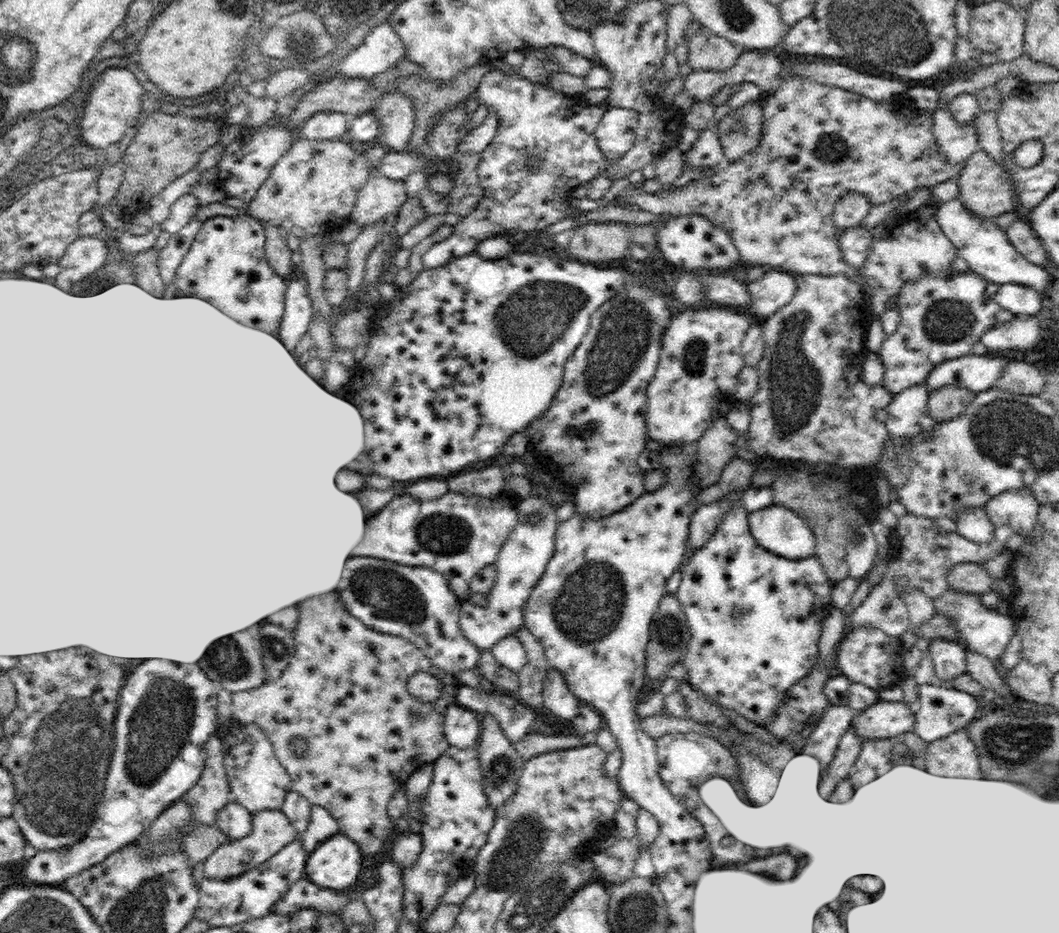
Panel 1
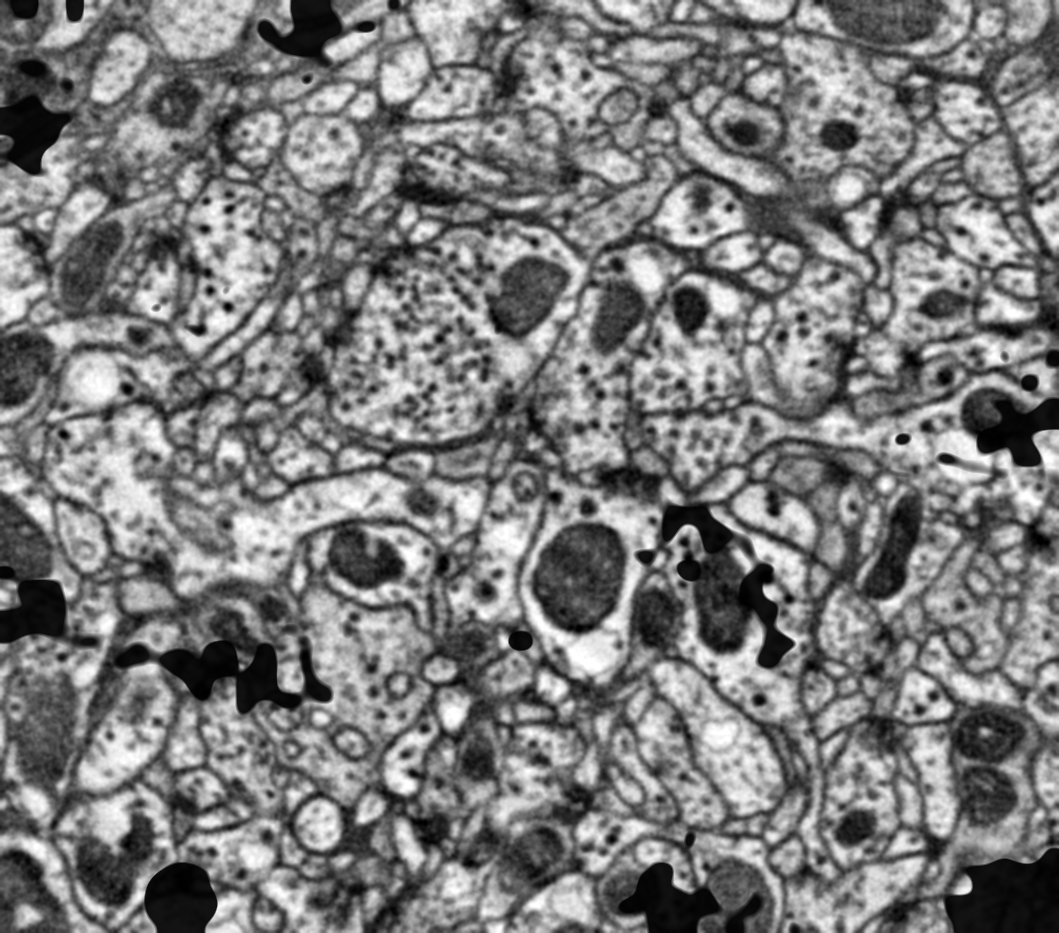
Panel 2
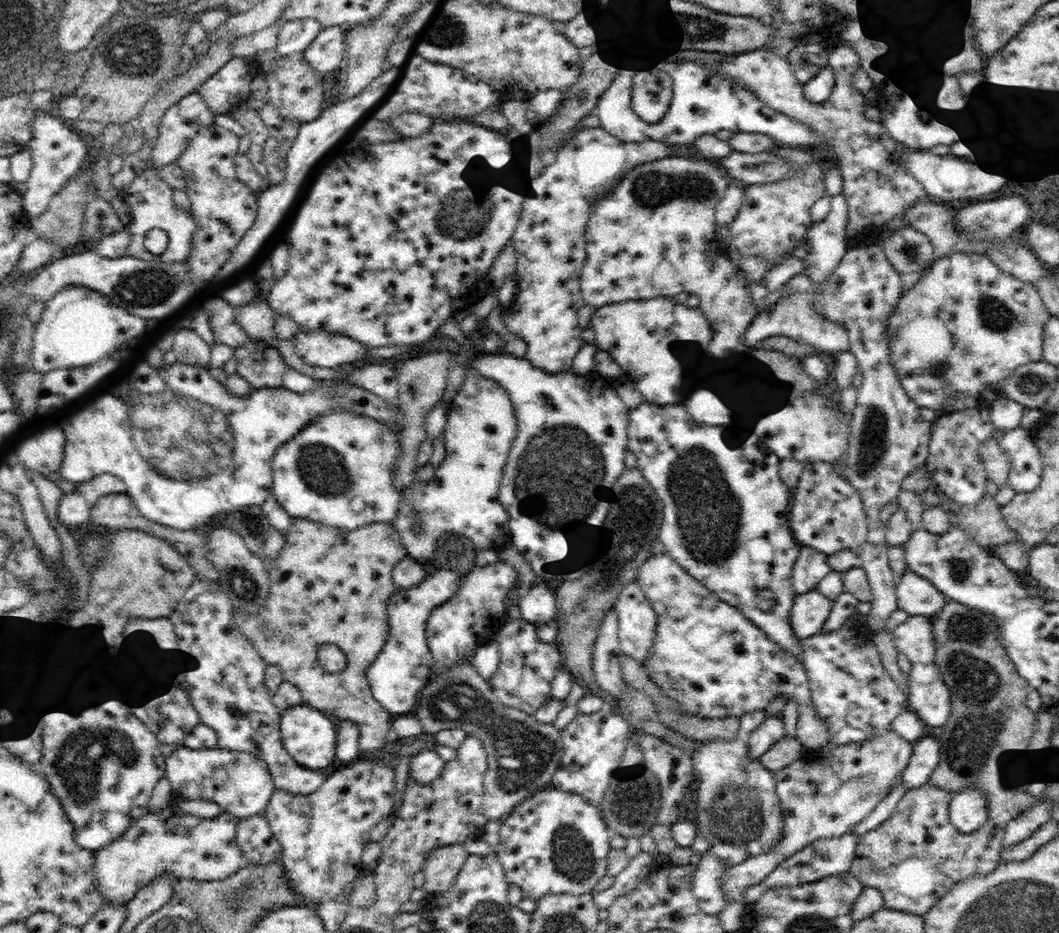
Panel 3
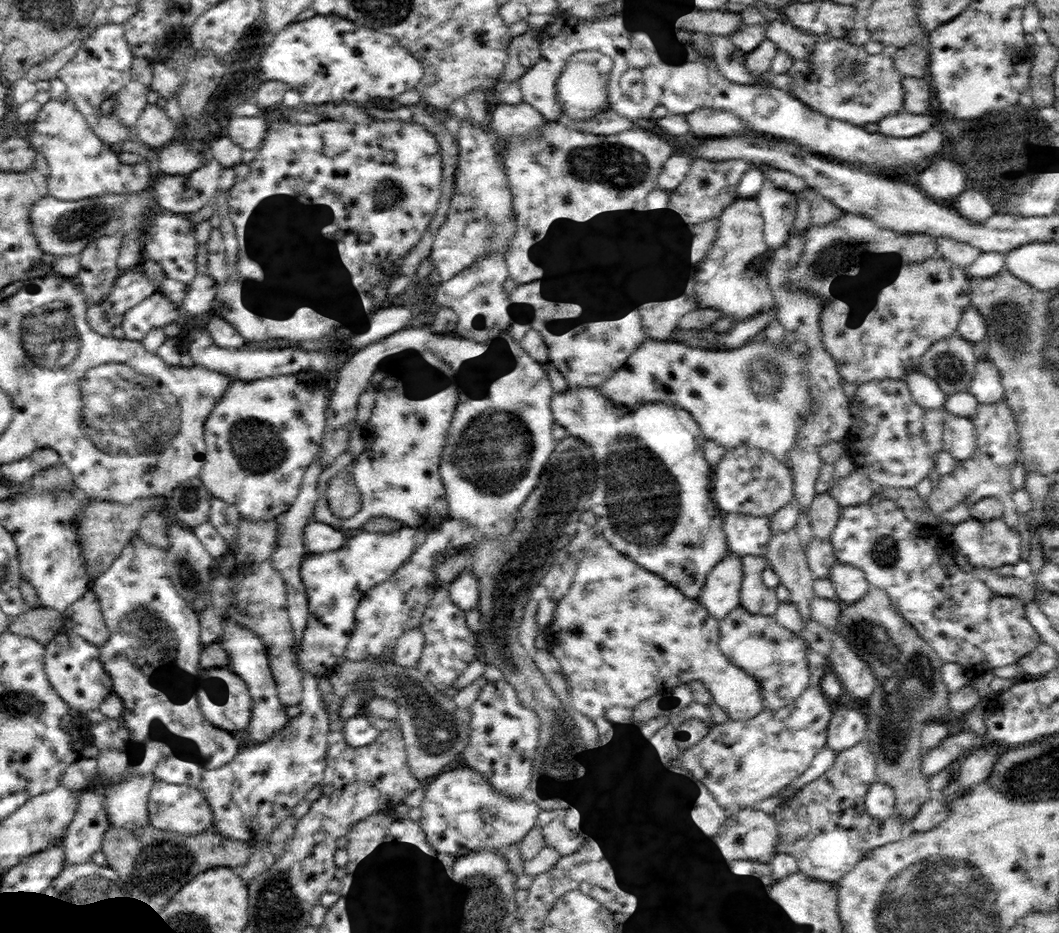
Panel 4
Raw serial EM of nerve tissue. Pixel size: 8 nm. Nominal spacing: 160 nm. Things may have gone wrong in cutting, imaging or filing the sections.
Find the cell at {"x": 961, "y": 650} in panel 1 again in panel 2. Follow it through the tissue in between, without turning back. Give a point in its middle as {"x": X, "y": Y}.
{"x": 991, "y": 689}

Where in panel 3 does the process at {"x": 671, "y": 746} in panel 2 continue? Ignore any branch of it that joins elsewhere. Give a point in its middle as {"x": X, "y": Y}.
{"x": 638, "y": 620}

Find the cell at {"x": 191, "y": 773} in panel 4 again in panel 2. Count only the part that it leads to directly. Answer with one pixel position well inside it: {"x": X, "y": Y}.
{"x": 240, "y": 857}

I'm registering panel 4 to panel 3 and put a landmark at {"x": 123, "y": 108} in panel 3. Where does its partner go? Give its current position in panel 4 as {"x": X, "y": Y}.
{"x": 37, "y": 56}

